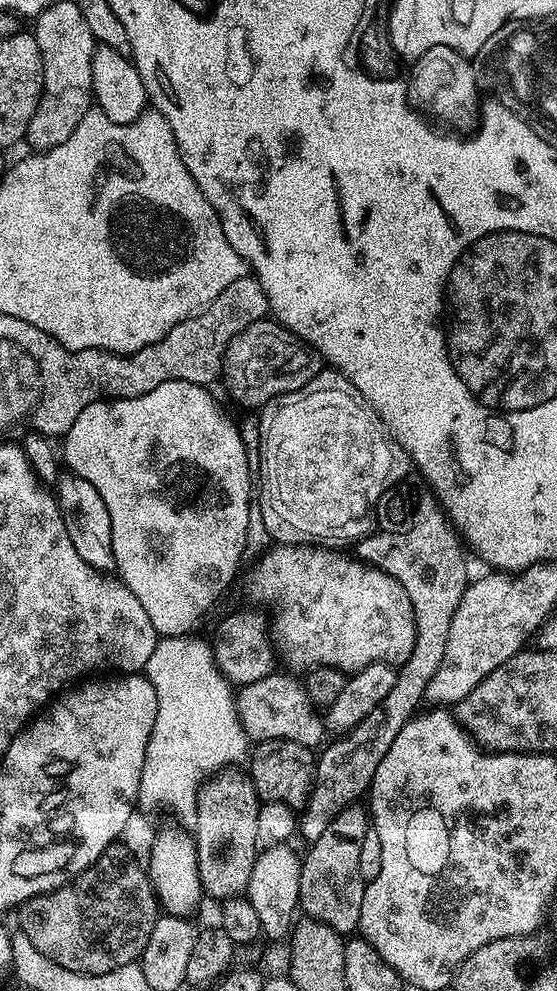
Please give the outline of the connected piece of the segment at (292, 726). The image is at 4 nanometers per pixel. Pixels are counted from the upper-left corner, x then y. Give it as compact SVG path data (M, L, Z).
M275 672L258 682L243 685L237 691L235 699L238 715L251 741L286 738L306 747L316 748L325 739L326 724L316 712L317 705L301 679L299 682L290 674Z

